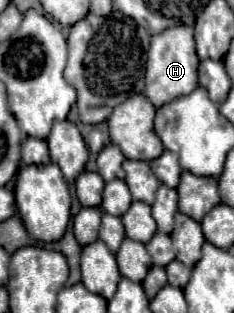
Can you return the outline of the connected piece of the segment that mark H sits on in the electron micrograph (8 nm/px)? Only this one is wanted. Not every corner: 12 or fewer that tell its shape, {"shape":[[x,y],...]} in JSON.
{"shape":[[194,29],[152,35],[146,91],[162,107],[198,87]]}

